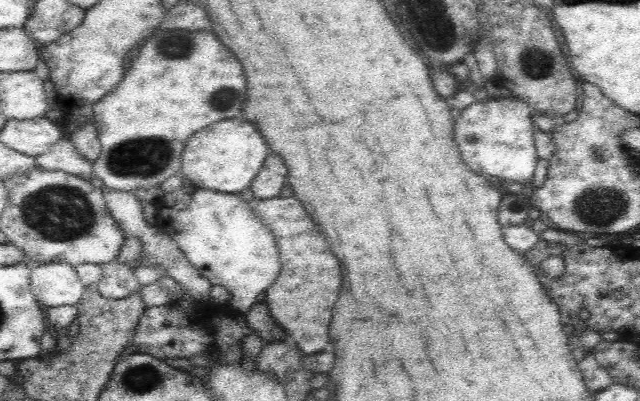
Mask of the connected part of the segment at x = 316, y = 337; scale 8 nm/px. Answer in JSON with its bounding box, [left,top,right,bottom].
[249,195,341,356]

